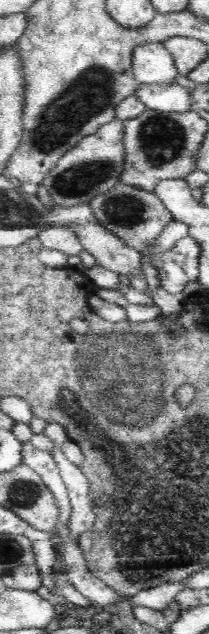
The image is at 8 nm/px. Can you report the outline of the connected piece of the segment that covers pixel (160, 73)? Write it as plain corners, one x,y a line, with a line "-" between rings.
163,43
135,48
132,65
134,78
141,84
171,85
179,75
173,55

